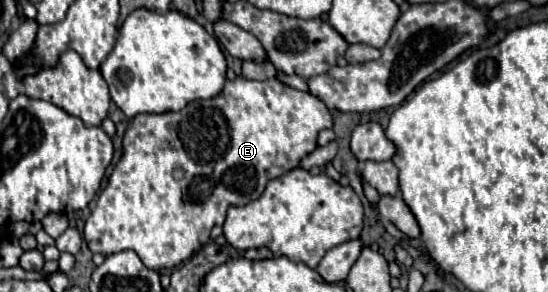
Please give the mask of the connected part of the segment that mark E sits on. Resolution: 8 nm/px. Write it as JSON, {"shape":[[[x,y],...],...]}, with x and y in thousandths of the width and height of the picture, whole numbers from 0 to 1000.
{"shape":[[[431,267],[427,281],[416,274],[405,322],[387,336],[387,342],[354,342],[328,384],[307,384],[307,390],[292,390],[292,397],[288,390],[252,390],[226,452],[223,534],[219,534],[215,562],[208,568],[208,582],[197,610],[197,637],[182,658],[179,699],[168,719],[168,733],[153,774],[153,815],[161,829],[161,849],[168,863],[186,863],[193,877],[201,877],[208,863],[223,863],[223,856],[245,856],[255,877],[255,890],[285,932],[292,932],[299,918],[325,918],[332,897],[339,897],[358,856],[365,856],[383,822],[387,774],[394,774],[394,767],[405,774],[416,705],[445,705],[445,699],[474,678],[485,623],[529,589],[533,575],[540,575],[544,555],[577,507],[580,452],[591,438],[602,438],[602,432],[606,432],[606,397],[602,397],[602,377],[595,370],[595,356],[588,342],[580,342],[577,329],[569,329],[562,315],[529,301],[504,267],[478,274],[478,281],[445,274],[445,267]]]}

